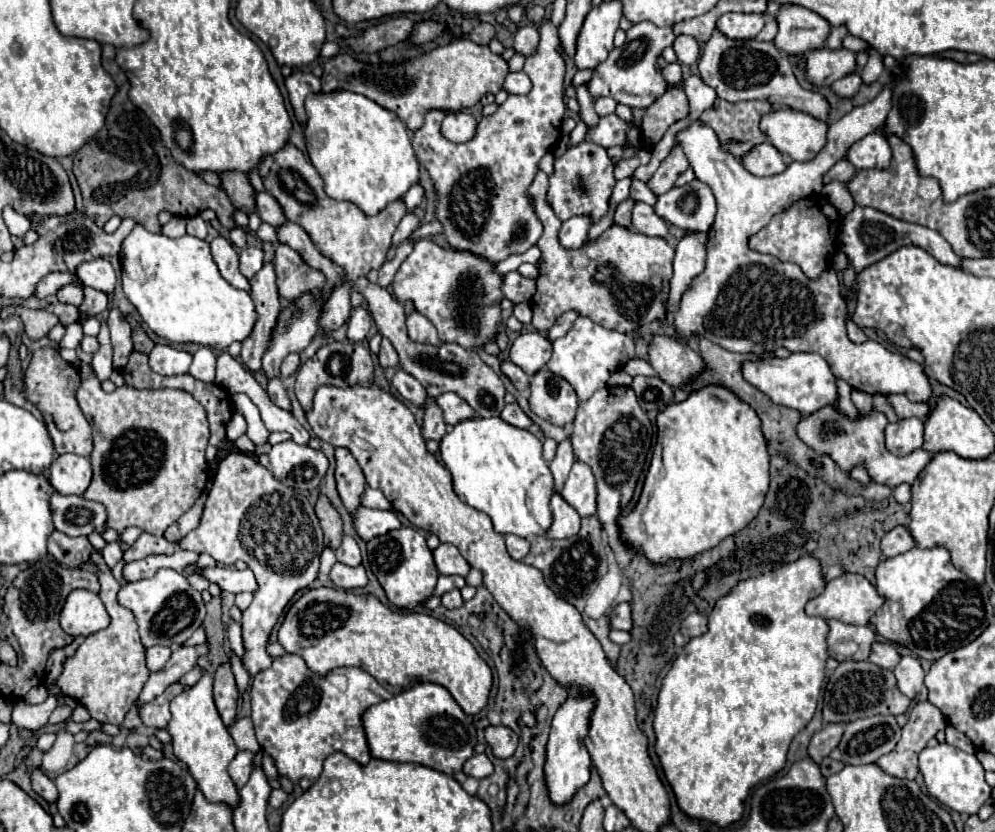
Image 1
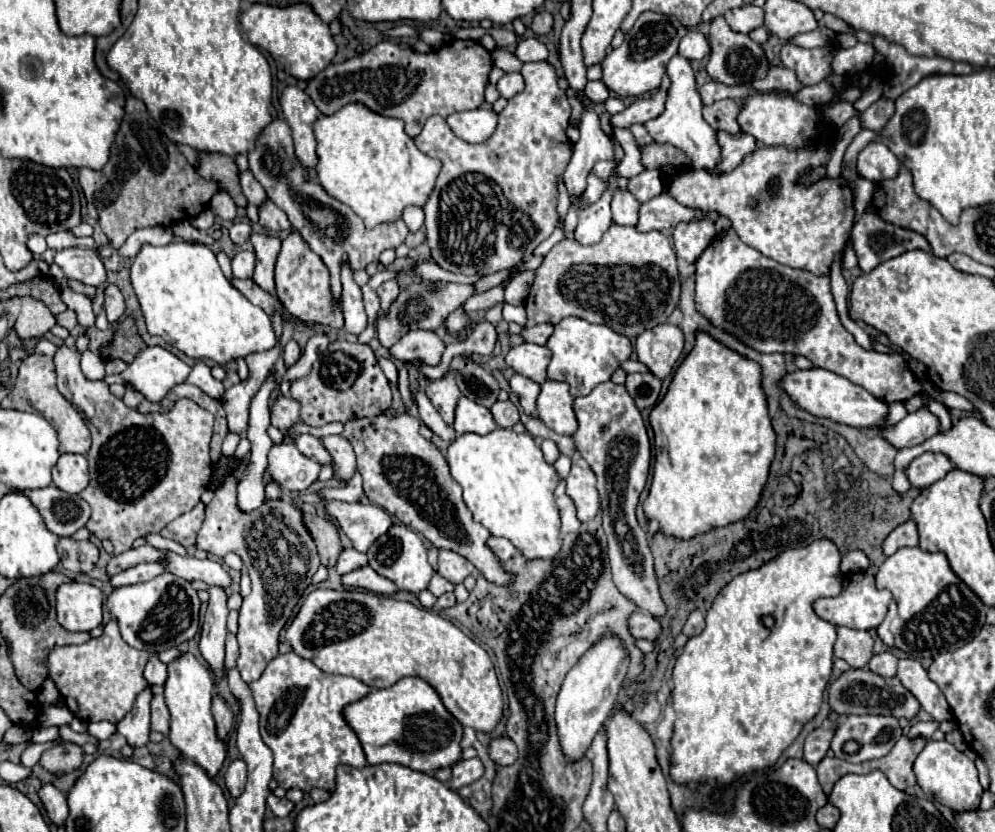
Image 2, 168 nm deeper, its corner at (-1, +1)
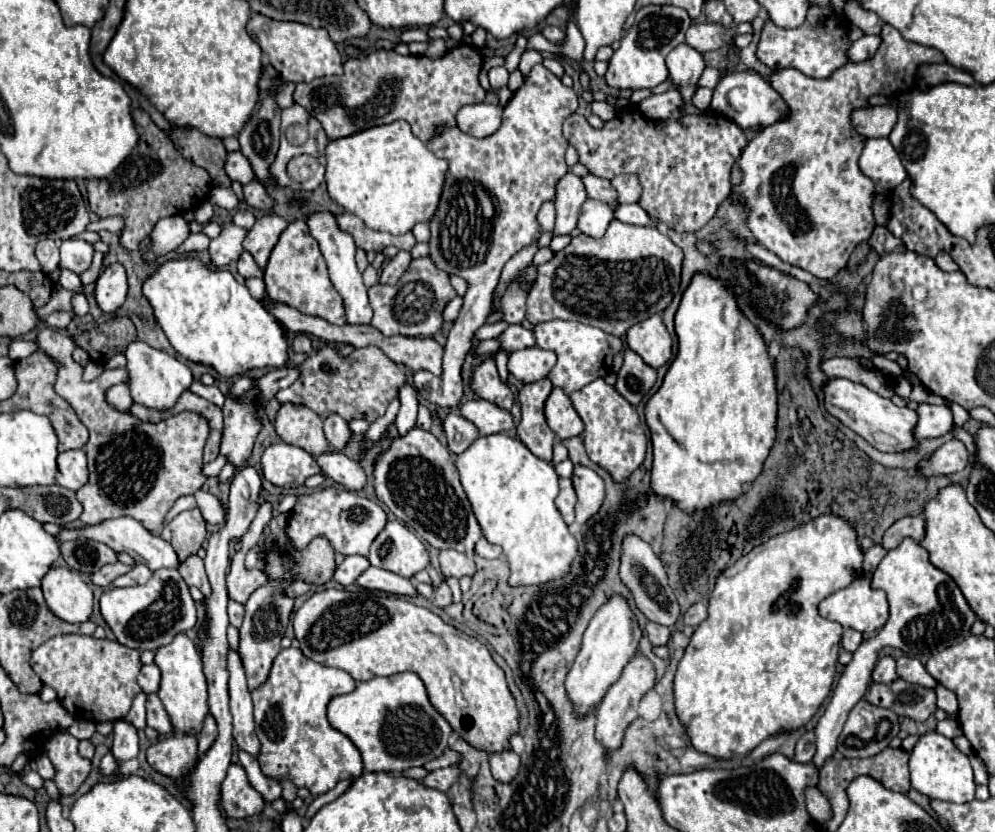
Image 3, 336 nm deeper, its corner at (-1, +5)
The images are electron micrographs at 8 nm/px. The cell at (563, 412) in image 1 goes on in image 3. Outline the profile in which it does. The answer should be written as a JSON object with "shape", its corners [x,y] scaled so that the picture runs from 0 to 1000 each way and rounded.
{"shape":[[[564,466],[554,469],[548,483],[548,502],[562,529],[576,526],[586,519],[586,505],[582,502],[572,476]]]}

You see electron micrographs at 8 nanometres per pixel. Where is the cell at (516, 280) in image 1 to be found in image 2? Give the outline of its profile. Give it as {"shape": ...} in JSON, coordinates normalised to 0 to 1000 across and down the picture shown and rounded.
{"shape":[[[433,337],[413,339],[395,361],[389,377],[379,382],[379,404],[387,418],[393,418],[405,401],[409,401],[415,394],[439,397],[441,392],[445,392],[449,377],[453,377],[453,373],[461,370],[465,365],[465,361],[469,361],[475,353],[477,353],[477,349],[473,341],[453,341],[453,339],[433,339]]]}

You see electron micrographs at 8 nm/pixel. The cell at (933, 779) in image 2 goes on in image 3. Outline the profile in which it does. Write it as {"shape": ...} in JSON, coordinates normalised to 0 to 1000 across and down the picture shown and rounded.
{"shape":[[[932,880],[924,887],[914,911],[914,928],[916,928],[916,945],[938,962],[968,966],[980,959],[978,923],[974,918],[974,911],[960,899],[958,889],[942,880]]]}

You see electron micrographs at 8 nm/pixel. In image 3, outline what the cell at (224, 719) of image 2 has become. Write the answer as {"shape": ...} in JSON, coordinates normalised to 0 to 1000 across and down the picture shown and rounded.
{"shape":[[[210,858],[210,861],[206,863],[204,877],[202,877],[202,882],[200,882],[200,906],[202,906],[202,909],[204,909],[204,904],[208,904],[208,901],[212,899],[212,894],[216,892],[216,887],[218,887],[218,868],[216,868],[216,863]]]}

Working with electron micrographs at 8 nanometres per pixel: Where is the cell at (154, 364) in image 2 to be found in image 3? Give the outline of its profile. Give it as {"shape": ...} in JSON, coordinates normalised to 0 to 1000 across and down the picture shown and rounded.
{"shape":[[[140,409],[132,411],[132,416],[128,416],[126,428],[128,428],[128,450],[130,450],[128,464],[132,469],[134,481],[140,483],[142,488],[168,493],[178,483],[180,474],[184,469],[188,469],[192,457],[194,457],[192,445],[182,433],[178,433],[176,428],[170,428],[164,421],[152,418],[146,411],[140,411]]]}

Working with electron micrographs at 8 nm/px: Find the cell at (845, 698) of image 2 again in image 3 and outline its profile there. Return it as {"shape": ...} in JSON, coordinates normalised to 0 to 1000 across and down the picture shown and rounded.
{"shape":[[[906,815],[895,822],[875,820],[869,834],[869,841],[877,849],[893,851],[904,861],[912,861],[916,865],[932,865],[940,853],[940,829],[932,829],[928,825],[914,822]]]}

